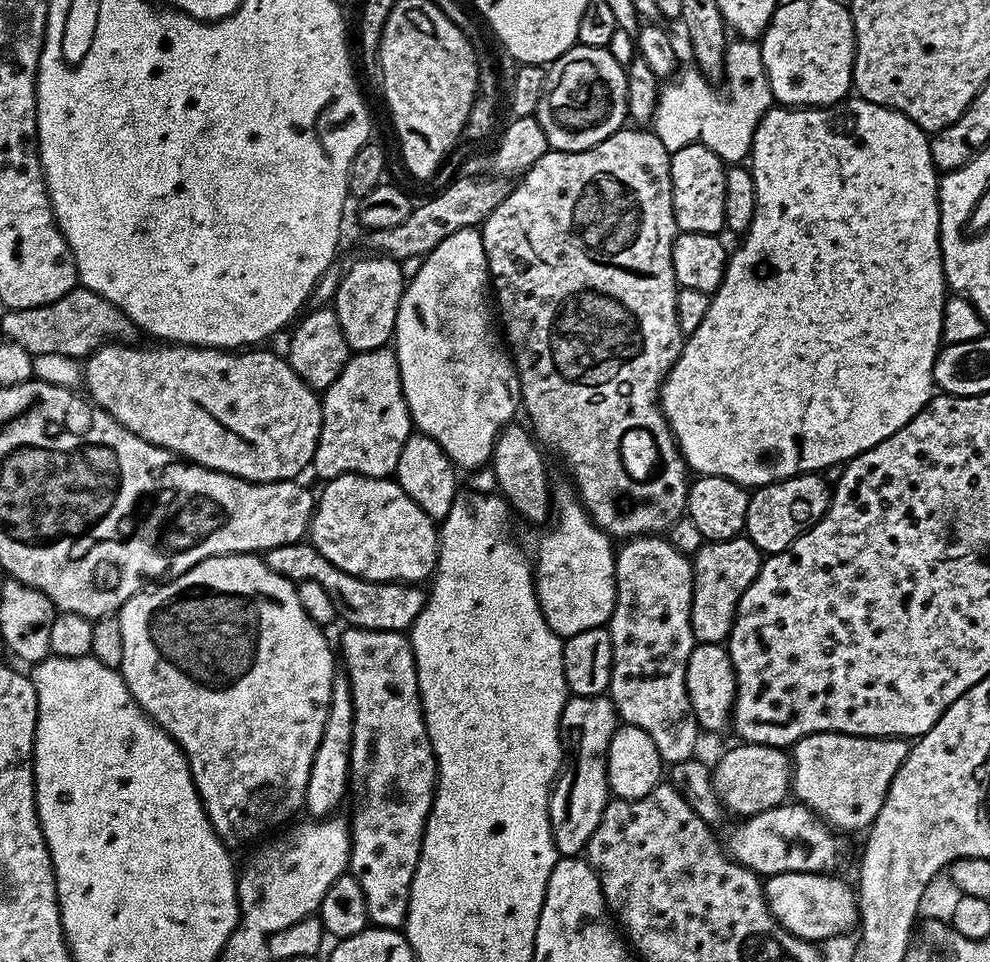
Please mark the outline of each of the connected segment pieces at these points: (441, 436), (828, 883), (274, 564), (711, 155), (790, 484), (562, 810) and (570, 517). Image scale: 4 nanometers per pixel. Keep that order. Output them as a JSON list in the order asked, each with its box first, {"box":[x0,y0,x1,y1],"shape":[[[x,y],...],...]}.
[{"box":[394,228,522,469],"shape":[[[463,228],[450,234],[450,238],[438,242],[438,246],[434,246],[434,250],[423,257],[419,264],[420,269],[413,276],[411,273],[410,279],[405,283],[404,293],[396,315],[396,331],[394,333],[394,351],[400,371],[400,385],[404,391],[404,401],[408,407],[408,413],[412,416],[413,425],[423,435],[438,442],[438,446],[442,446],[442,450],[457,469],[480,468],[483,464],[485,467],[492,459],[492,448],[495,446],[496,436],[504,427],[517,419],[516,408],[518,412],[522,401],[520,399],[520,375],[516,373],[516,365],[511,355],[506,351],[506,344],[502,339],[497,317],[494,315],[494,304],[490,299],[490,277],[486,262],[486,250],[480,237],[480,228]]]},{"box":[763,872,858,940],"shape":[[[787,872],[763,881],[764,897],[774,918],[790,934],[803,940],[832,940],[858,924],[858,896],[844,880],[822,872]]]},{"box":[262,542,426,633],"shape":[[[311,542],[274,546],[269,552],[263,553],[262,559],[270,570],[274,570],[274,574],[282,574],[282,578],[293,582],[319,582],[326,589],[326,594],[330,594],[337,617],[341,621],[344,619],[345,625],[354,628],[407,633],[424,609],[426,592],[419,583],[380,584],[377,580],[359,580],[354,574],[346,574],[330,563]]]},{"box":[670,143,726,234],"shape":[[[700,143],[686,145],[671,153],[670,178],[672,179],[672,205],[676,227],[680,232],[710,234],[725,231],[726,164],[713,150]]]},{"box":[744,474,830,554],"shape":[[[805,474],[803,476],[791,476],[790,478],[786,478],[785,480],[779,480],[778,482],[774,482],[773,484],[764,484],[762,487],[755,489],[748,497],[748,509],[746,510],[746,526],[744,527],[744,532],[746,533],[749,540],[754,542],[754,546],[758,546],[760,548],[761,553],[771,554],[774,552],[781,552],[782,550],[786,550],[789,548],[797,538],[801,536],[808,528],[814,527],[818,521],[823,518],[826,514],[826,510],[828,509],[828,501],[830,499],[830,484],[827,484],[826,481],[823,480],[823,475],[820,474]]]},{"box":[548,695,618,857],"shape":[[[569,695],[560,715],[562,736],[566,741],[566,763],[552,786],[548,817],[557,853],[561,857],[580,856],[598,830],[604,808],[608,805],[608,751],[610,738],[616,733],[618,717],[611,695]]]},{"box":[534,484,616,638],"shape":[[[565,484],[555,485],[554,519],[543,529],[545,532],[536,544],[536,560],[534,556],[534,579],[540,609],[548,625],[561,638],[582,634],[582,630],[605,627],[611,621],[616,605],[613,541],[608,533],[597,528],[575,491]]]}]

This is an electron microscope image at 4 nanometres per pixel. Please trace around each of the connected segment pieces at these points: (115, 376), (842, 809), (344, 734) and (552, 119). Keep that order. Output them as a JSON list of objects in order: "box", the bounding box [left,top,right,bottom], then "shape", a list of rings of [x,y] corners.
[{"box":[82,342,322,484],"shape":[[[164,342],[159,346],[160,348],[136,348],[135,343],[131,344],[105,344],[103,348],[99,348],[93,352],[91,356],[87,357],[82,364],[82,384],[86,389],[87,395],[90,397],[93,404],[98,408],[105,408],[106,411],[113,416],[116,421],[122,426],[126,426],[126,430],[130,430],[134,434],[138,434],[138,438],[142,438],[146,443],[153,444],[155,448],[167,448],[169,452],[175,454],[177,457],[183,458],[191,463],[200,464],[203,468],[213,468],[215,472],[225,472],[231,476],[238,477],[239,480],[251,480],[258,484],[270,484],[274,480],[296,480],[299,477],[299,472],[311,465],[312,455],[316,452],[316,443],[320,437],[320,417],[322,415],[322,400],[319,395],[307,384],[302,382],[302,378],[298,378],[298,374],[294,374],[294,370],[288,364],[287,359],[283,355],[275,356],[272,352],[256,352],[260,350],[221,350],[219,348],[206,348],[203,346],[189,346],[187,344],[174,344]]]},{"box":[790,734,909,833],"shape":[[[810,734],[790,748],[791,795],[837,833],[863,833],[878,818],[890,782],[906,762],[909,747],[909,741],[899,736]]]},{"box":[303,674,354,818],"shape":[[[337,674],[332,678],[330,706],[326,714],[326,726],[322,730],[322,740],[318,750],[314,750],[314,762],[310,766],[310,782],[306,782],[303,811],[312,818],[327,818],[337,811],[336,808],[344,795],[350,792],[350,750],[354,734],[354,706],[348,685],[348,677]]]},{"box":[535,46,628,152],"shape":[[[575,46],[552,61],[535,118],[554,152],[581,152],[619,132],[628,120],[628,74],[607,48]]]}]

